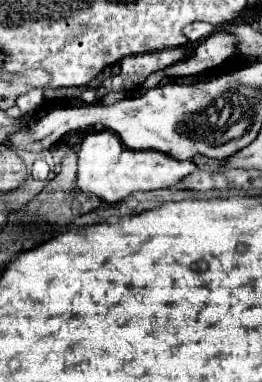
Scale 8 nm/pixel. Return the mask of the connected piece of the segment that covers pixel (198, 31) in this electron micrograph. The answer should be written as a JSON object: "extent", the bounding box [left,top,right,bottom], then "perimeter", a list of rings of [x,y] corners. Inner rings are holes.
{"extent":[184,23,216,41],"perimeter":[[[190,23],[188,27],[184,27],[184,35],[190,39],[190,41],[202,41],[206,39],[208,35],[212,35],[216,31],[214,25],[210,23]]]}

